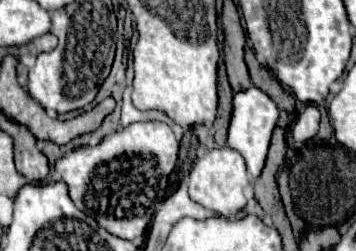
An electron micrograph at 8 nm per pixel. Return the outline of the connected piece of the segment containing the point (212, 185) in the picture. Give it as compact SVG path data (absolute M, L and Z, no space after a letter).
M224 146L224 148L214 148L206 152L204 156L196 158L192 164L192 170L188 174L188 192L194 202L202 204L204 208L220 214L220 216L234 216L246 206L246 188L250 184L246 164L240 152Z

